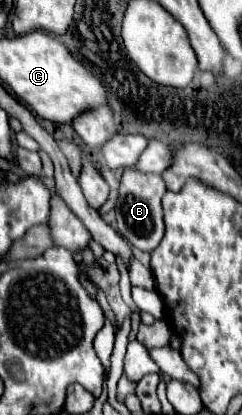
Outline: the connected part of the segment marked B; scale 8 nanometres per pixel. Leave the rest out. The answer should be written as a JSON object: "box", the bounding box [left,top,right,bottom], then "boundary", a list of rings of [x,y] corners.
{"box":[115,169,167,251],"boundary":[[[125,169],[119,185],[119,199],[115,207],[117,215],[117,229],[119,233],[137,249],[141,251],[153,251],[161,239],[163,239],[163,211],[161,211],[161,199],[167,191],[165,181],[157,173],[141,173],[137,169]]]}

